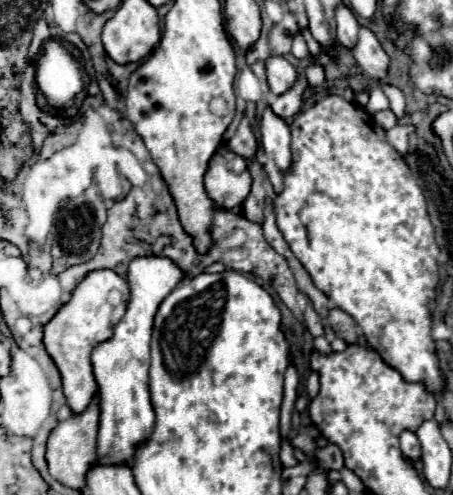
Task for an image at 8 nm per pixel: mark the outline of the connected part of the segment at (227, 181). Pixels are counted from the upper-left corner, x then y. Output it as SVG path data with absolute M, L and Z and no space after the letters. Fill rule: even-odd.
M220 147L208 163L204 185L214 203L224 209L232 209L250 193L250 171L244 157L236 155L228 147Z

